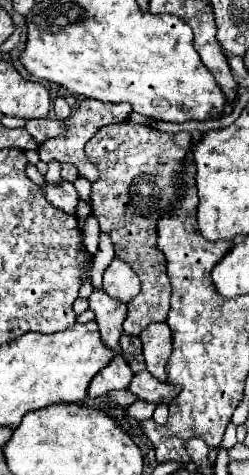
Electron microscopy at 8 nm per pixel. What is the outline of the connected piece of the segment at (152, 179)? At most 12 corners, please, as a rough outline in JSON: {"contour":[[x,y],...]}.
{"contour":[[120,122],[86,156],[92,206],[142,290],[123,331],[170,310],[156,222],[178,196],[188,132]]}

